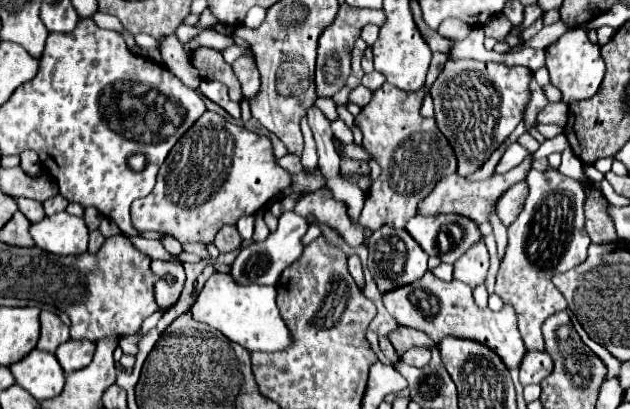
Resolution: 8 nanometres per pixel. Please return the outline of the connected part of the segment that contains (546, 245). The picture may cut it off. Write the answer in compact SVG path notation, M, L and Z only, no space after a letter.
M554 167L546 171L532 169L526 183L530 195L518 219L508 227L508 249L496 277L496 295L514 307L526 351L544 351L542 323L550 315L566 309L566 299L552 285L552 275L586 261L590 239L584 231L584 205L588 195L580 181L562 175Z

